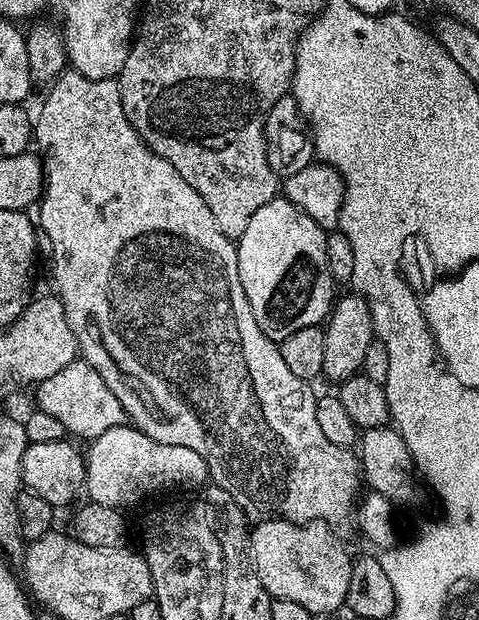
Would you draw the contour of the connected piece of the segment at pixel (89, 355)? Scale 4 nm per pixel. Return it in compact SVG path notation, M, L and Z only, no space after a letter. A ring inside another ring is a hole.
M65 71L48 86L45 93L46 98L43 99L42 106L38 109L38 117L36 113L32 121L32 141L36 149L38 145L39 150L37 149L37 152L40 154L42 176L44 178L42 195L36 205L36 210L38 209L36 221L40 226L40 233L44 238L45 244L46 241L50 244L50 257L54 260L54 285L58 288L55 289L56 295L62 301L62 306L68 319L68 327L72 327L72 331L78 340L78 352L81 360L90 364L98 372L100 379L104 379L104 383L108 383L108 387L112 387L112 395L116 395L116 399L120 399L120 407L124 407L127 418L132 422L135 429L139 429L144 435L148 435L160 443L172 443L173 445L188 447L191 451L196 451L196 455L200 455L200 459L204 459L204 463L208 467L210 481L213 484L224 487L228 491L228 495L232 495L232 499L236 499L236 503L240 503L240 507L245 511L251 522L257 523L275 519L284 521L325 521L331 527L339 527L338 525L344 524L346 520L350 521L352 514L355 512L356 498L360 493L360 490L358 491L358 481L360 485L359 458L350 449L336 447L336 443L332 443L321 433L320 426L318 426L316 420L316 403L318 402L318 397L316 393L310 390L312 388L311 382L300 379L300 375L295 375L284 364L284 355L280 355L280 351L278 350L279 342L273 341L268 335L264 335L264 331L260 331L260 327L256 323L256 315L252 315L252 307L248 307L248 295L244 295L244 283L240 283L238 246L231 238L224 235L224 231L220 231L220 227L216 224L212 211L208 211L208 203L204 203L204 199L200 199L196 187L192 187L192 183L188 183L184 179L184 175L180 175L180 171L176 171L176 167L172 167L172 163L168 163L168 159L164 159L152 152L144 143L142 136L134 130L132 123L128 123L128 115L124 115L124 107L120 103L120 87L117 80L88 79L79 73Z

